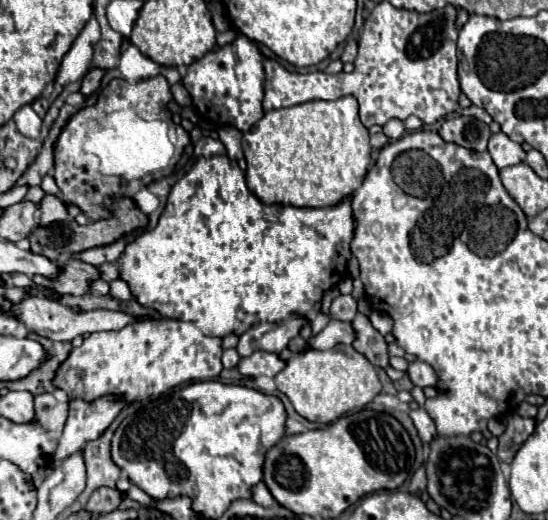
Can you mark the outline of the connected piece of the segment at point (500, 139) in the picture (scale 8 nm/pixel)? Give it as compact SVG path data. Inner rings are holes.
M502 131L490 137L488 153L492 155L492 159L494 159L498 169L504 169L504 167L510 167L510 165L518 165L526 157L526 151L522 149L522 145L512 141L512 139L508 139Z

